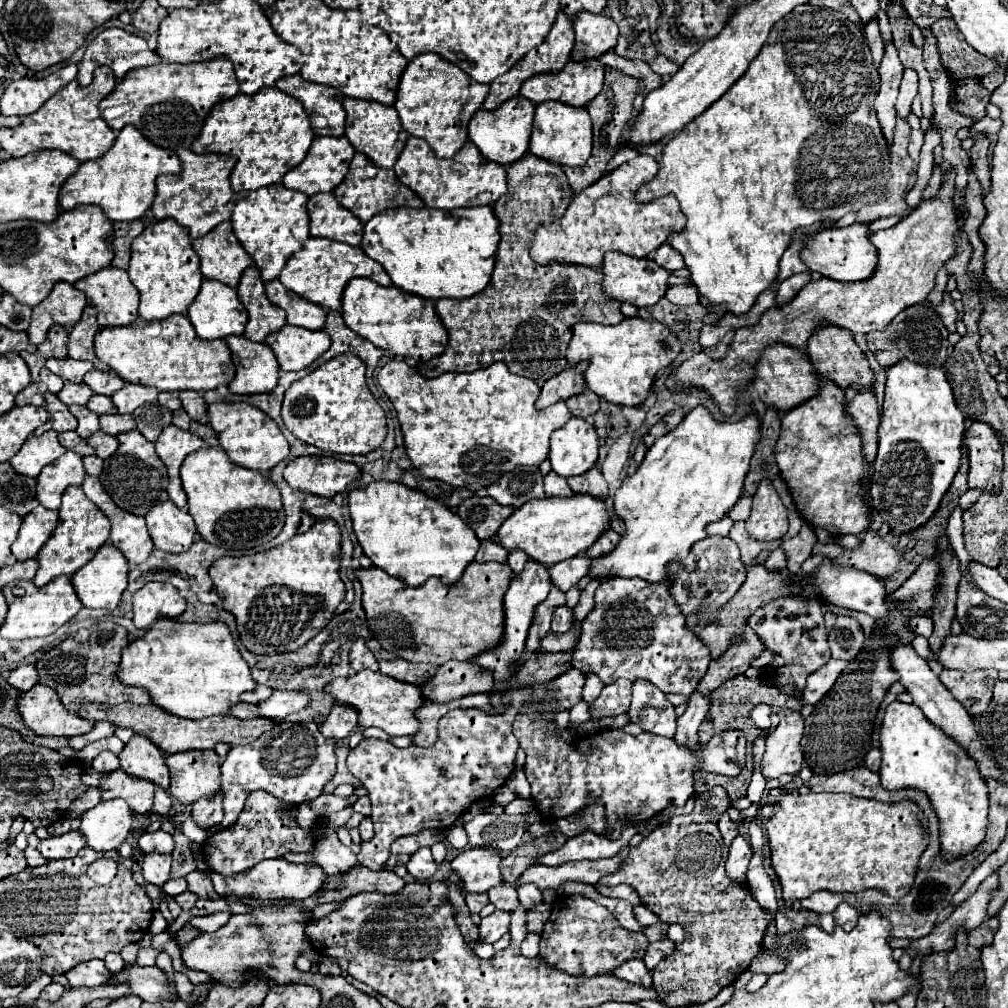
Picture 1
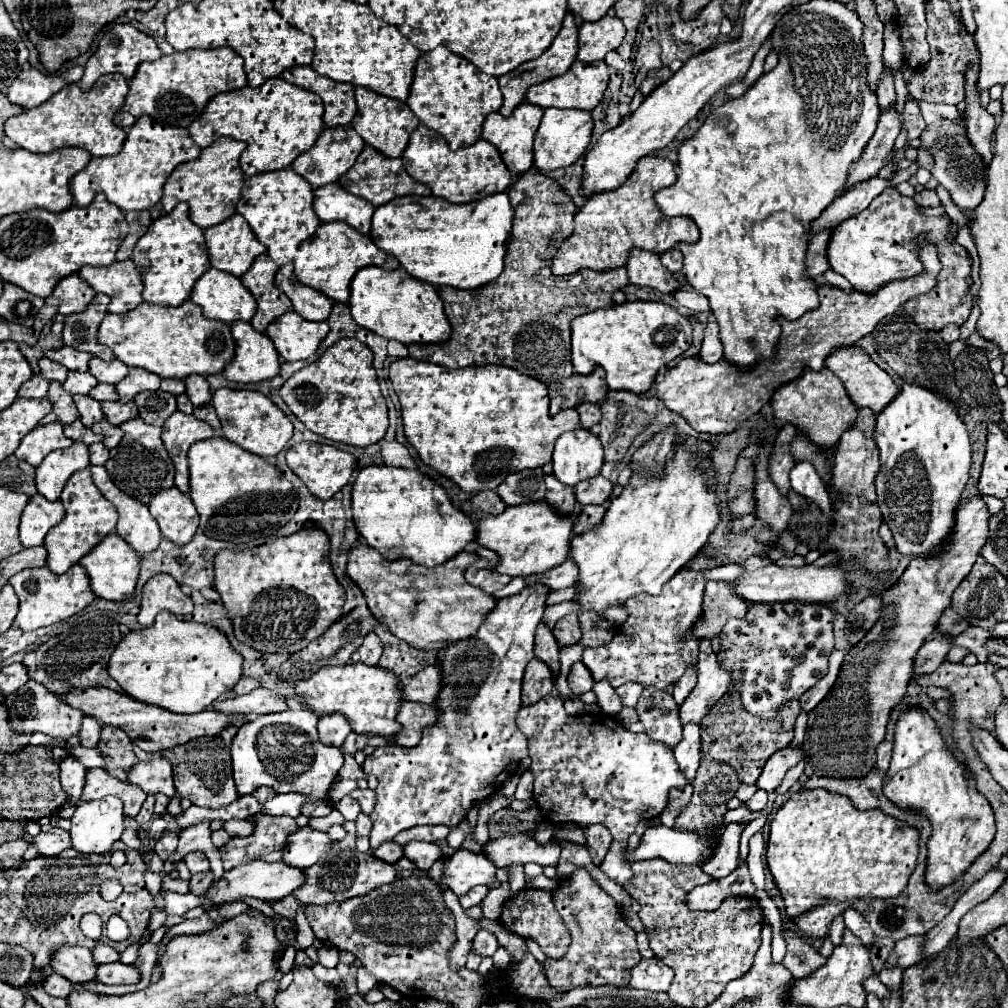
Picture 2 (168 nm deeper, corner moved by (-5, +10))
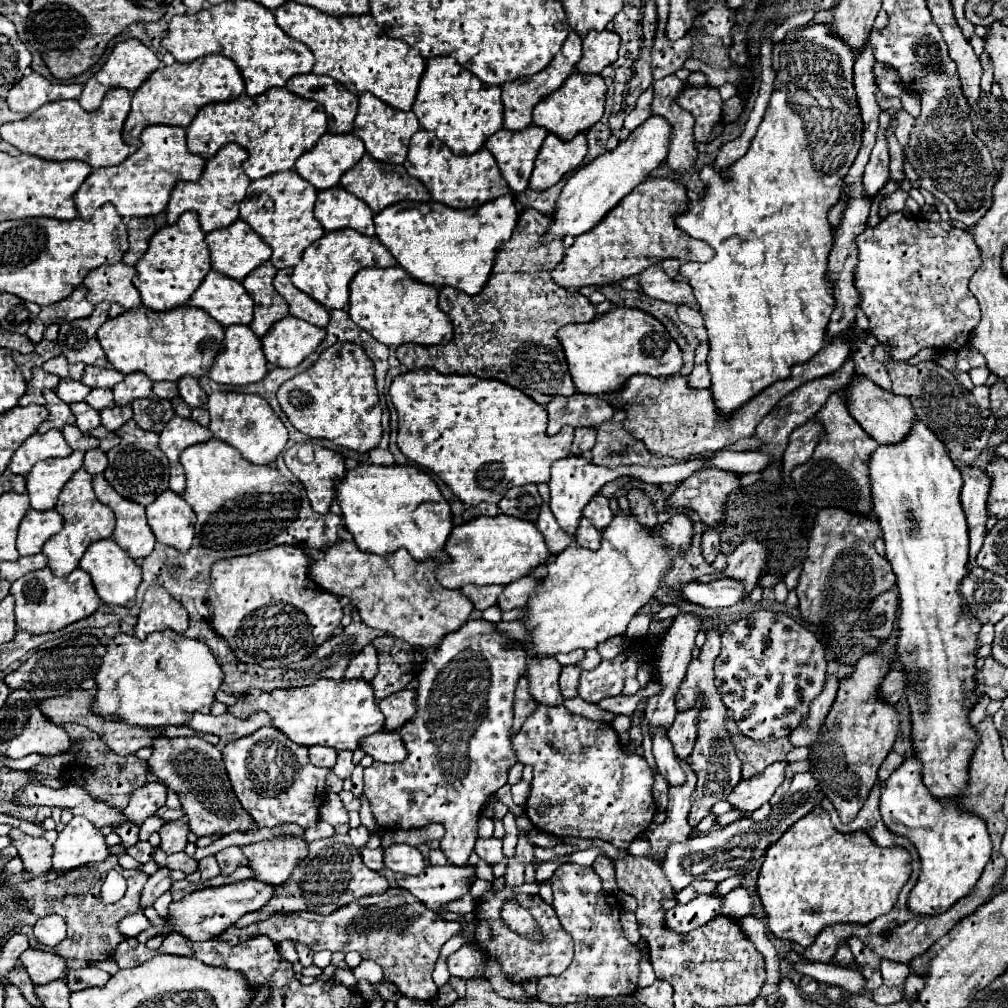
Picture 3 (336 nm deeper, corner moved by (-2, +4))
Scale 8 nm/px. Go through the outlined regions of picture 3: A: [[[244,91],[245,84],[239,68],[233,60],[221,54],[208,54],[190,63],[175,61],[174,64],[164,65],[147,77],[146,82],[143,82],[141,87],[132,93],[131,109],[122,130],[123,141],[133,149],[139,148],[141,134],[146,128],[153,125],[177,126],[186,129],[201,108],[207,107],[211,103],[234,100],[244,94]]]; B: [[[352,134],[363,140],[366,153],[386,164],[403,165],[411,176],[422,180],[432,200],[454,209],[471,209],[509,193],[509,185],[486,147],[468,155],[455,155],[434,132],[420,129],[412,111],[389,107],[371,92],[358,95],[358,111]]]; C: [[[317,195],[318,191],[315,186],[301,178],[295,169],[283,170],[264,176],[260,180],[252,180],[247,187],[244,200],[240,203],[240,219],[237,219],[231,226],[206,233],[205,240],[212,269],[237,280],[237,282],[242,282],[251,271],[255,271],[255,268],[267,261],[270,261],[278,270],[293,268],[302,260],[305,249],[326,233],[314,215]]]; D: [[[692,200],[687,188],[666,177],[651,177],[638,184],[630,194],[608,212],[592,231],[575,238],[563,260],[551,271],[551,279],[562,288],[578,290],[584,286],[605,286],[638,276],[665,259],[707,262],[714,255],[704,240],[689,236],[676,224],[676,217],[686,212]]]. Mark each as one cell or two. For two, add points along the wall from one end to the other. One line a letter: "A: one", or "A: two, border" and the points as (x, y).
A: one
B: two, border (420, 129), (410, 138), (406, 157), (402, 164)
C: two, border (240, 219), (271, 248), (270, 260)
D: one

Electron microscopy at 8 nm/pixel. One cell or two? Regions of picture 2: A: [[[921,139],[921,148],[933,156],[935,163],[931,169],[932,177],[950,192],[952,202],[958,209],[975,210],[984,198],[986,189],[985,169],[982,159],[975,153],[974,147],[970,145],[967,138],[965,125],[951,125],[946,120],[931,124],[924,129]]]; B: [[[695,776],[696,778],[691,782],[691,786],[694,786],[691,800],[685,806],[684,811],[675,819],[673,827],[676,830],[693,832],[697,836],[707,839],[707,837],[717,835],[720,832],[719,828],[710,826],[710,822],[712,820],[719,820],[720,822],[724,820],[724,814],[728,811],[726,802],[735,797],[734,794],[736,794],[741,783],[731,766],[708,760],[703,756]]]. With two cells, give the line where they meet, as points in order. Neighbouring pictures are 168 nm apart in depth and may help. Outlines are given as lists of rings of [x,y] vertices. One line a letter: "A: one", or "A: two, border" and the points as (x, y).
A: one
B: one

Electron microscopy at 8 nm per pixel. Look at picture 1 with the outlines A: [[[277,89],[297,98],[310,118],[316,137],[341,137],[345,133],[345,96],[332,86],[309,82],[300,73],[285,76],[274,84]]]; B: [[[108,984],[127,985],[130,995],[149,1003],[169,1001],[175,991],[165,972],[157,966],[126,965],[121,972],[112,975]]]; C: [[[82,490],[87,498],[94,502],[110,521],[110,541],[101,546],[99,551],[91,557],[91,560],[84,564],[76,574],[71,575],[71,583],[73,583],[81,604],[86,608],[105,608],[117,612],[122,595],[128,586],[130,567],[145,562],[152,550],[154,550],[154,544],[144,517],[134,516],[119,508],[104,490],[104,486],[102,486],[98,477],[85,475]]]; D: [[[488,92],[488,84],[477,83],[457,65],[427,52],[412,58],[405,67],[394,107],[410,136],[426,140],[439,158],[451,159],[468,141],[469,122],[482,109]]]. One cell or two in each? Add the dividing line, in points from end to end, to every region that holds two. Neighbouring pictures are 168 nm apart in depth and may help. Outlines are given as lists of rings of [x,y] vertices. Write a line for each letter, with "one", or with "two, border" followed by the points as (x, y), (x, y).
A: one
B: one
C: two, border (108, 542), (121, 552), (130, 566)
D: one

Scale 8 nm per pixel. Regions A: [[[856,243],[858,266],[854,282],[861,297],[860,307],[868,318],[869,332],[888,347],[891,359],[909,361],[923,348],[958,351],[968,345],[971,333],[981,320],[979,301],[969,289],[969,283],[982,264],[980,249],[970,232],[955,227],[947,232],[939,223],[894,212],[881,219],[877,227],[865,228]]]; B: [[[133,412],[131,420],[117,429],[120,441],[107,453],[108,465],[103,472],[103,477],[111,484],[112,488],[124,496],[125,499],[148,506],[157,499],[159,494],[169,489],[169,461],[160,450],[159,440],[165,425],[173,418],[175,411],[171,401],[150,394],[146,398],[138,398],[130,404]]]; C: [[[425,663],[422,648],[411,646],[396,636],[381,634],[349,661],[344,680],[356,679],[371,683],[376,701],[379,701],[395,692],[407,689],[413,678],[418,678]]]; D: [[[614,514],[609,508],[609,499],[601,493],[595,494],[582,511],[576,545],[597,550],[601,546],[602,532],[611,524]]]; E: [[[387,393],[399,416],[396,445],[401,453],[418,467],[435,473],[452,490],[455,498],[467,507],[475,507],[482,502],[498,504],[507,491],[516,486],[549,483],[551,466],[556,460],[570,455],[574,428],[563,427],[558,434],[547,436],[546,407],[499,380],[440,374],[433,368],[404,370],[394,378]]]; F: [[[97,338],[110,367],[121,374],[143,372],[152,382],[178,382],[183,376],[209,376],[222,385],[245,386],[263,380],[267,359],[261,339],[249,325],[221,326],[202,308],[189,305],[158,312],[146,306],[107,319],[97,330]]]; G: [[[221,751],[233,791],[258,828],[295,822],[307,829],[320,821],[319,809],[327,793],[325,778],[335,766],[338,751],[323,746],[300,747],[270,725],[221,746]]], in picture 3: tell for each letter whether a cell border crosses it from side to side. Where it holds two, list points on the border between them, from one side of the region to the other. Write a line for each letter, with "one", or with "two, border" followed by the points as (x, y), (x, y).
A: one
B: two, border (132, 419), (143, 429), (157, 433)
C: two, border (372, 644), (377, 656), (377, 671), (371, 682)
D: two, border (582, 517), (584, 516), (601, 533)
E: one
F: two, border (226, 328), (222, 337), (221, 348), (214, 356), (214, 360), (206, 374)
G: two, border (308, 748), (307, 758), (316, 766), (330, 770)

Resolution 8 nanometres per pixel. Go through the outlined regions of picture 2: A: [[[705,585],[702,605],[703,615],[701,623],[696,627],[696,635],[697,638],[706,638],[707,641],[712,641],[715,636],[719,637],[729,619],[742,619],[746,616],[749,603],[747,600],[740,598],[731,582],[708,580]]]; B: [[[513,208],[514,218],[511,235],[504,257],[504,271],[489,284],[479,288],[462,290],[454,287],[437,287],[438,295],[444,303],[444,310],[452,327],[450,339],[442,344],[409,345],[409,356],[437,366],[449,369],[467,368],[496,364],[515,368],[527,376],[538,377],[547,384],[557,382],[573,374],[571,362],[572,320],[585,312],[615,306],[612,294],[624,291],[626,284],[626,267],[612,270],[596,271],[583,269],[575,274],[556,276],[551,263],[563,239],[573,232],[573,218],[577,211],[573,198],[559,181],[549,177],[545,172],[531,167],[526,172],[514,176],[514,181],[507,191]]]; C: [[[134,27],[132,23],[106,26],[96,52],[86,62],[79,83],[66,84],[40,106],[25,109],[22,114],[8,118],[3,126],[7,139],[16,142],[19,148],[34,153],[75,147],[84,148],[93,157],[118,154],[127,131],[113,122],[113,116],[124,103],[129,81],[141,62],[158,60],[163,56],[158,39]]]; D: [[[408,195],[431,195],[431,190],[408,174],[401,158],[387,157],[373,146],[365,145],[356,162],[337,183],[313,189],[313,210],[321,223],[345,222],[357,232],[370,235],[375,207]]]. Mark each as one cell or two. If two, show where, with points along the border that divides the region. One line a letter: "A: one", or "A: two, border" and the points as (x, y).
A: one
B: one
C: two, border (128, 81), (120, 73), (110, 72), (104, 73), (88, 88), (78, 85)
D: two, border (337, 183), (344, 189), (362, 197), (375, 206)

